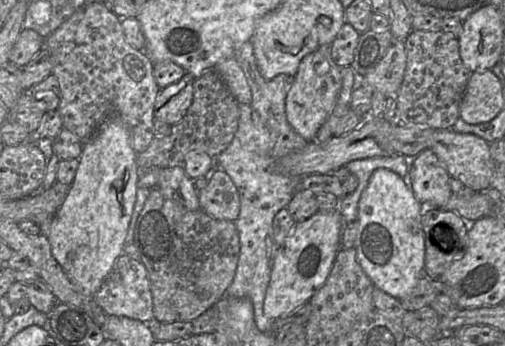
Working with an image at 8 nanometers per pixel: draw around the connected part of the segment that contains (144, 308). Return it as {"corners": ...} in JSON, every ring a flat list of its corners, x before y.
{"corners":[[122,254,117,258,100,289,95,293,94,300,107,315,124,316,144,323,149,323,154,319,147,270,141,261,127,254]]}

